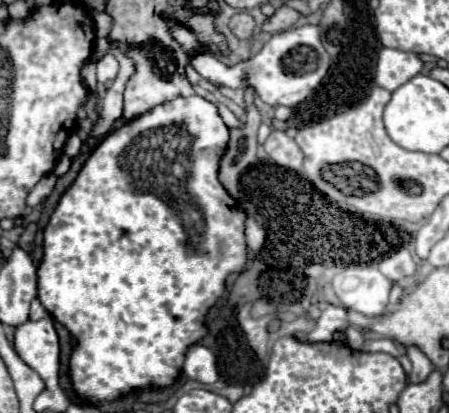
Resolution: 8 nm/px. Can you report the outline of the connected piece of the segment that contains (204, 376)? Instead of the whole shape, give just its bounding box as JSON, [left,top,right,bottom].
[182,345,218,385]

